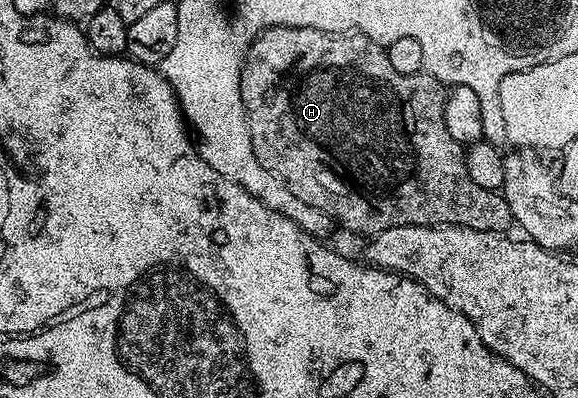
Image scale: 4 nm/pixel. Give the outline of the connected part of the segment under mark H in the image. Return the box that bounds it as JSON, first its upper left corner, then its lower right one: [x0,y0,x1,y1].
[241,26,514,234]

